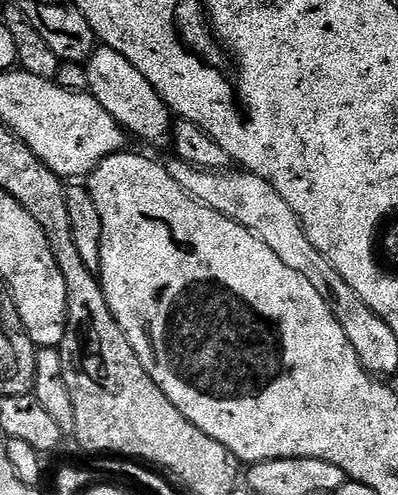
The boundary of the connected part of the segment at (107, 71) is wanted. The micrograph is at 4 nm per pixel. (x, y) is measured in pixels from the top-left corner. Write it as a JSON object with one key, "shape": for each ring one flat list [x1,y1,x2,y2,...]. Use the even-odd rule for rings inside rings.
{"shape":[[97,47,86,61,88,69,88,92,118,122,129,137,137,136,148,144,160,144,169,139,174,123,173,113,164,100,156,93,154,86,138,74,138,70,118,50]]}

